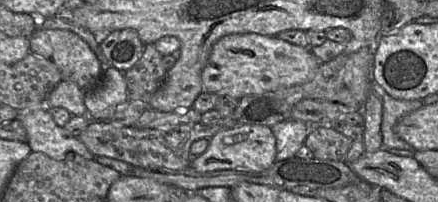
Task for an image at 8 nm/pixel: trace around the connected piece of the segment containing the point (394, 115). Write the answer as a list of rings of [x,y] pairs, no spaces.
[[[387,93],[382,97],[381,135],[383,146],[401,150],[416,151],[411,145],[402,140],[395,132],[395,127],[401,118],[419,109],[421,100],[398,100]]]

